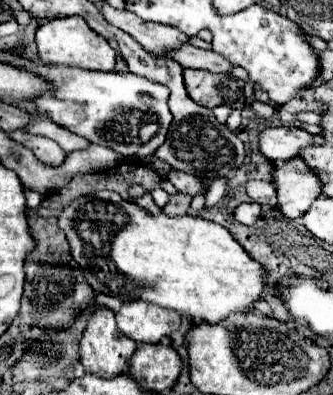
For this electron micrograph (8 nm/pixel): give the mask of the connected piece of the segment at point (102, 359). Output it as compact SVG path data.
M98 307L94 311L92 319L88 321L88 327L84 329L84 335L80 341L80 363L86 373L92 373L92 375L98 375L104 379L112 379L112 377L124 375L130 369L128 363L136 349L138 349L138 345L130 337L126 337L118 331L114 311L108 307Z

